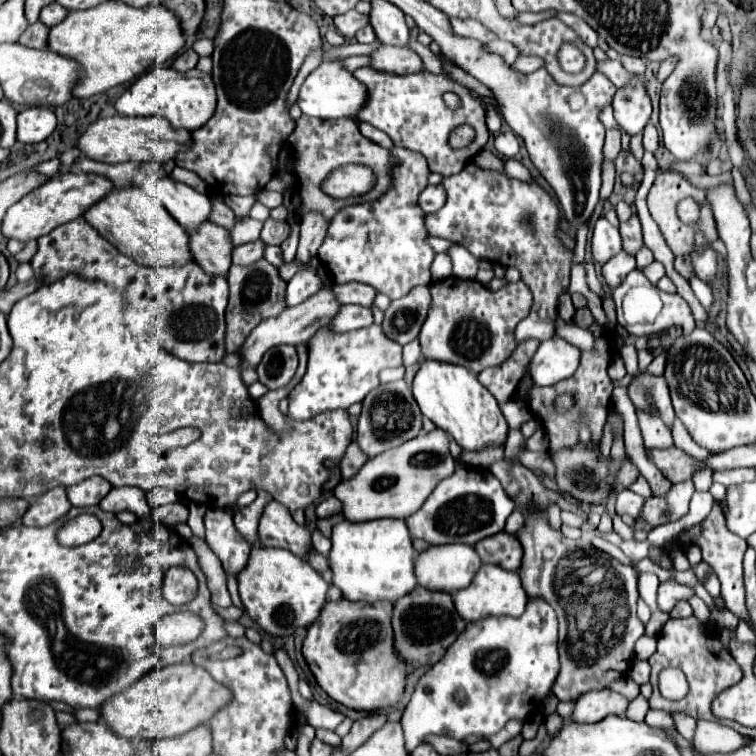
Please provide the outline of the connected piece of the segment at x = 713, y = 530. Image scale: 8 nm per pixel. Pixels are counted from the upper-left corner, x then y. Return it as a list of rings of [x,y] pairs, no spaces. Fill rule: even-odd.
[[[714,501],[710,515],[700,523],[700,527],[702,527],[702,531],[694,539],[694,545],[698,545],[702,549],[702,559],[716,569],[718,579],[722,583],[722,597],[724,597],[726,609],[732,611],[738,617],[744,617],[746,623],[750,625],[750,617],[748,617],[748,611],[746,611],[746,605],[744,605],[744,583],[742,583],[742,559],[744,559],[744,553],[746,553],[746,547],[748,547],[746,541],[732,535],[726,529],[724,511],[720,507],[720,501]]]

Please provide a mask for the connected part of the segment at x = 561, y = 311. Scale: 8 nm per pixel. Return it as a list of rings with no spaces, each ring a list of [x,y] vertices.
[[[560,293],[560,297],[558,297],[558,315],[564,321],[572,321],[574,313],[576,313],[576,309],[574,309],[574,305],[570,301],[570,295],[568,293]]]

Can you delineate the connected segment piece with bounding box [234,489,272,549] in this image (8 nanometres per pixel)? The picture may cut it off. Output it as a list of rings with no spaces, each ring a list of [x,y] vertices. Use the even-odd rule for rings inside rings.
[[[256,489],[256,493],[258,493],[258,497],[254,503],[236,511],[234,525],[236,525],[236,531],[250,543],[252,549],[262,549],[264,545],[258,539],[258,523],[264,508],[272,501],[272,495],[262,489]]]

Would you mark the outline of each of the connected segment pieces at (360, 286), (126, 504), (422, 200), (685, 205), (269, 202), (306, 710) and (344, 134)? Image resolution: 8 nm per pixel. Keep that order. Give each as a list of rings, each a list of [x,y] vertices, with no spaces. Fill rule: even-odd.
[[[342,283],[342,285],[334,285],[332,287],[336,299],[346,305],[346,303],[356,303],[356,305],[364,305],[364,307],[370,307],[374,303],[374,297],[376,297],[376,289],[372,289],[370,285],[364,285],[364,283]]]
[[[112,487],[112,491],[100,501],[100,507],[110,513],[130,511],[138,519],[152,517],[152,507],[146,503],[146,493],[138,487]]]
[[[428,185],[428,187],[420,193],[420,197],[418,197],[418,205],[420,205],[420,209],[422,209],[424,213],[434,213],[434,211],[438,211],[438,209],[444,205],[444,201],[446,201],[446,191],[444,191],[442,185],[436,185],[436,187]]]
[[[692,197],[682,199],[678,203],[678,217],[686,225],[696,225],[698,223],[698,217],[700,217],[700,205],[698,205],[698,201],[694,201]]]
[[[262,189],[262,191],[258,193],[257,199],[259,202],[269,207],[270,209],[273,209],[283,204],[283,194],[278,192],[271,192],[272,193],[271,196],[267,197],[267,191],[269,190]],[[265,194],[266,194],[266,198],[265,198]]]
[[[290,679],[288,683],[290,683],[294,707],[296,707],[296,711],[298,711],[300,715],[306,717],[308,725],[312,725],[314,729],[330,729],[330,731],[334,731],[334,729],[342,723],[342,719],[344,719],[342,713],[332,711],[330,707],[320,705],[318,701],[302,699],[302,695],[300,695],[300,691],[298,691],[298,679],[296,679],[296,681]]]
[[[302,115],[296,121],[296,129],[288,137],[288,143],[294,151],[294,173],[298,179],[296,193],[300,197],[300,205],[296,209],[298,209],[300,217],[314,211],[314,213],[322,213],[324,219],[332,221],[340,209],[352,205],[352,203],[336,203],[334,199],[330,199],[328,195],[324,195],[320,191],[320,183],[326,179],[326,175],[332,169],[346,165],[346,163],[368,165],[378,173],[376,187],[370,193],[358,198],[356,200],[358,203],[380,199],[380,195],[384,195],[392,187],[392,175],[394,175],[394,167],[398,165],[398,161],[392,157],[392,153],[388,149],[384,149],[384,147],[368,141],[366,137],[362,137],[354,119],[314,119],[314,117]]]

